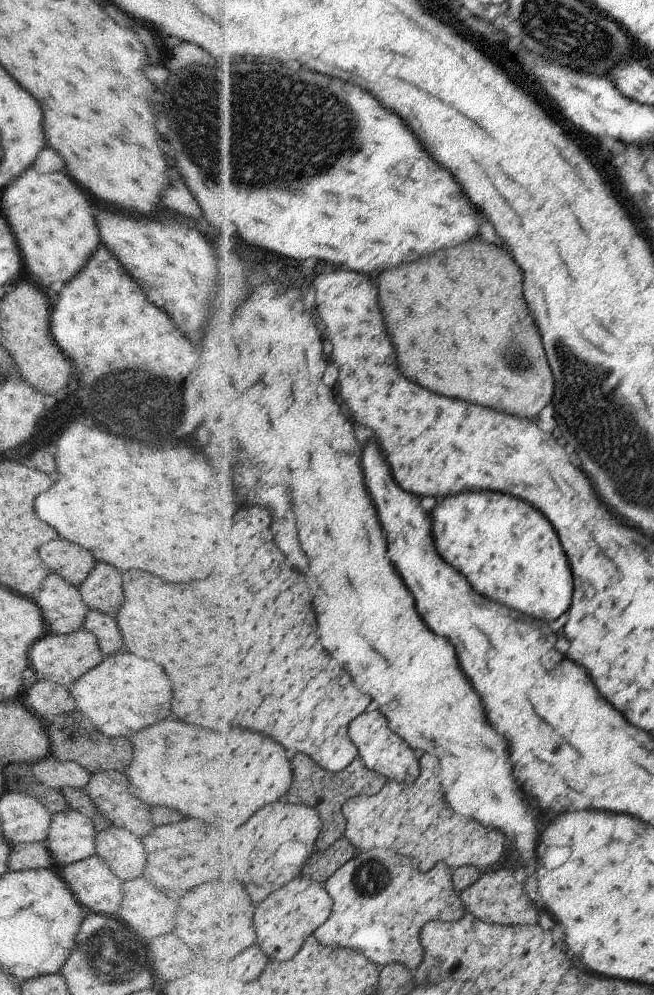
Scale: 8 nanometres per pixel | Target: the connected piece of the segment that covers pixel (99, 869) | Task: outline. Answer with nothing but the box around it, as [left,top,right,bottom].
[62,855,123,917]

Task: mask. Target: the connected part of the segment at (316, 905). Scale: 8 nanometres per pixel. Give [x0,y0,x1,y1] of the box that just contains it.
[255,876,335,961]

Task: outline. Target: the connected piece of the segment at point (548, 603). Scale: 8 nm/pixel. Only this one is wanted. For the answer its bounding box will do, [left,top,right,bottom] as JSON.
[434,492,572,622]

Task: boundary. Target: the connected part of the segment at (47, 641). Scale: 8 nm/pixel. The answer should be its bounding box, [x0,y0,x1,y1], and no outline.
[27,628,105,688]

